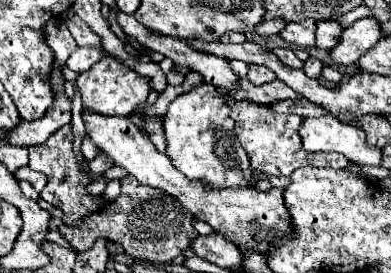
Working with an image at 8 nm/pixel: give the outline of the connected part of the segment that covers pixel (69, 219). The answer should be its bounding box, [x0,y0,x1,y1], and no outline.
[28,125,106,227]

